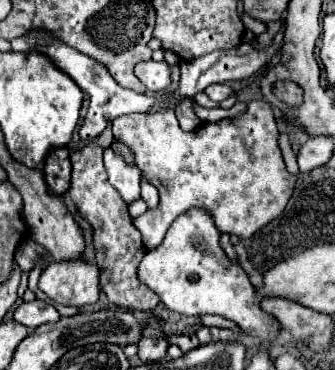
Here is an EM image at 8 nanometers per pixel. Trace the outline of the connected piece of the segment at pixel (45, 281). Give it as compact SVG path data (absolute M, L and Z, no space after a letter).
M87 260L49 262L41 274L39 288L65 306L95 304L99 300L99 272Z

